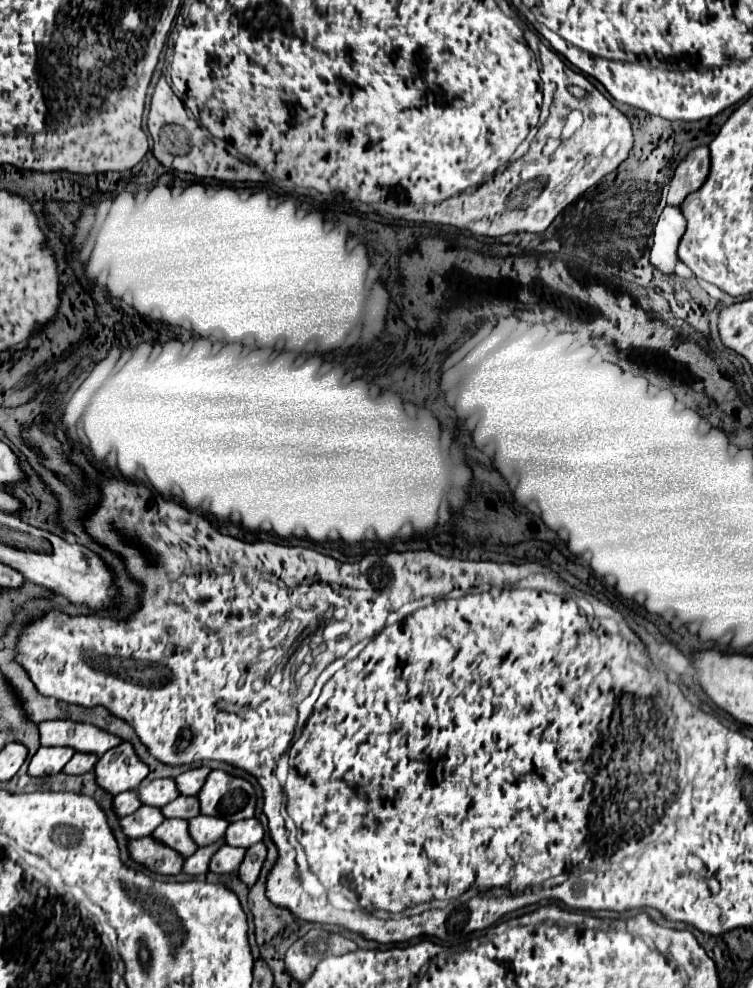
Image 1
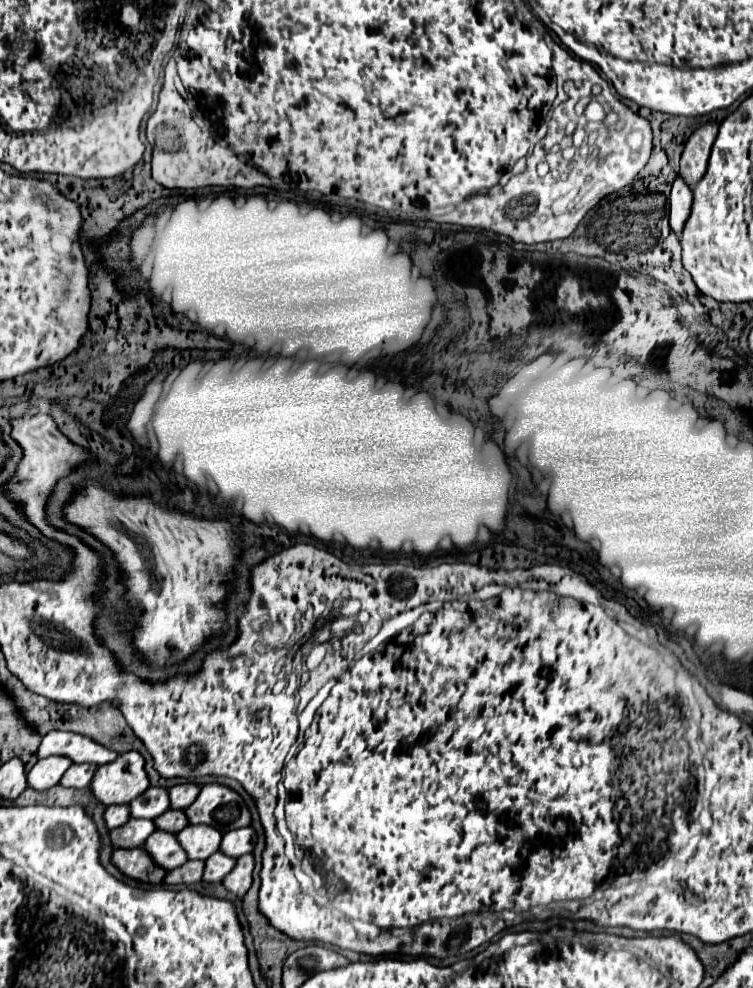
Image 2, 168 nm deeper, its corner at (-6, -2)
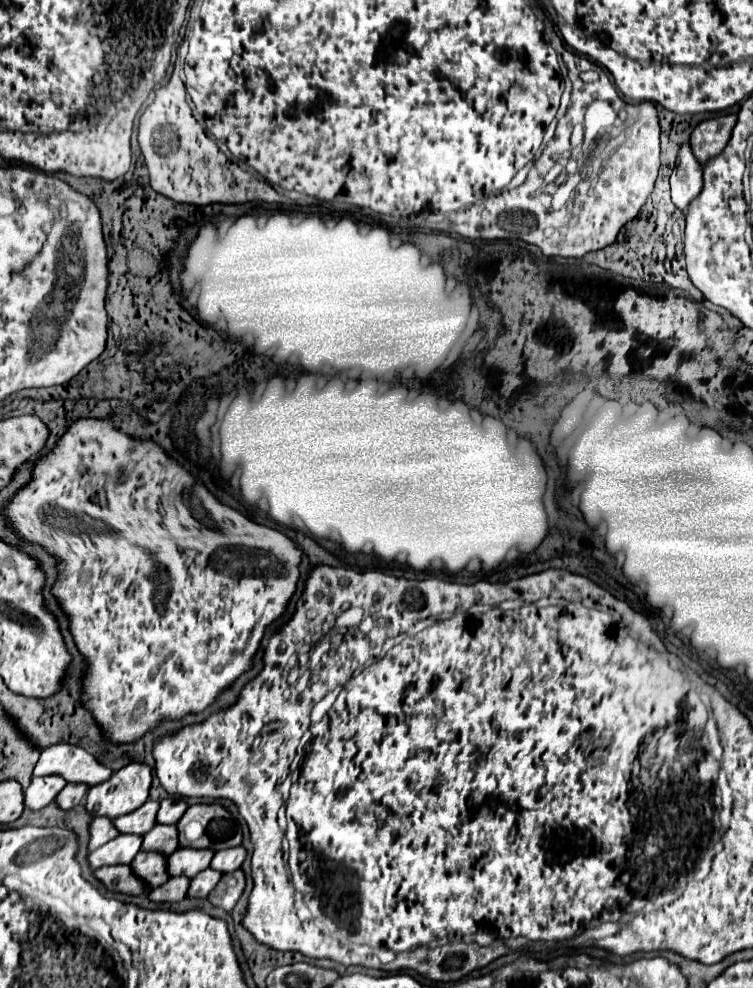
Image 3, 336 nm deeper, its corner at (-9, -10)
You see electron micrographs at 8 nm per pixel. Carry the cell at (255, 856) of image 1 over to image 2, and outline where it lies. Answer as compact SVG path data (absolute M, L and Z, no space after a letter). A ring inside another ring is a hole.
M246 854L246 856L238 858L234 872L230 872L230 876L226 876L226 880L222 880L222 884L226 886L226 890L230 890L232 894L242 898L252 886L252 870L254 870L254 854Z

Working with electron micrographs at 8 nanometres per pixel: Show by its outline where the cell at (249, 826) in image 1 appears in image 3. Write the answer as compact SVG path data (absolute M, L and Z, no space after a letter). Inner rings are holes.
M237 846L237 848L231 848L231 850L225 850L225 852L217 852L211 860L211 868L221 872L221 874L227 874L227 872L233 872L237 868L241 868L243 860L245 860L245 848L243 846Z

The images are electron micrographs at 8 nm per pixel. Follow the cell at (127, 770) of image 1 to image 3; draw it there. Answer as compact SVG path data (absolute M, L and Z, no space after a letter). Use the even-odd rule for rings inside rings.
M127 764L109 780L89 788L85 808L91 816L107 816L111 820L143 806L149 798L151 768L147 764Z

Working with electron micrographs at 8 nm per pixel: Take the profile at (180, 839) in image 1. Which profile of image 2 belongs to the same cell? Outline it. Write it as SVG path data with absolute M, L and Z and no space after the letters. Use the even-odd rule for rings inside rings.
M156 830L150 836L150 840L146 840L144 848L154 856L154 862L162 864L162 868L166 868L166 870L174 870L188 862L186 850L180 846L176 834L172 834L172 832Z

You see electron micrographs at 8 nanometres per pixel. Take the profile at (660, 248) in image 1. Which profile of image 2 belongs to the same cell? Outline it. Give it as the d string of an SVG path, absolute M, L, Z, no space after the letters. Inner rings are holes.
M676 178L670 194L670 228L674 234L680 234L688 216L690 216L690 206L692 206L692 190L682 184L682 178Z

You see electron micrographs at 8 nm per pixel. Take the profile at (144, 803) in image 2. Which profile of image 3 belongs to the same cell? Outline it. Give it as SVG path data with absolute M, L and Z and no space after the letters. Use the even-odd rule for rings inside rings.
M147 800L147 802L145 802L141 808L137 808L135 812L129 812L129 814L119 816L117 820L113 820L113 826L115 826L117 832L121 832L121 834L145 836L145 834L155 826L157 808L159 808L159 802Z

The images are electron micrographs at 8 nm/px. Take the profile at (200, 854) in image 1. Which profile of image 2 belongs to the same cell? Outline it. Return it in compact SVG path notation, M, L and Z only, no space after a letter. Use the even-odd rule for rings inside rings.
M188 860L184 866L170 870L164 882L168 882L168 884L194 884L194 882L202 880L202 874L204 874L204 862L202 860Z

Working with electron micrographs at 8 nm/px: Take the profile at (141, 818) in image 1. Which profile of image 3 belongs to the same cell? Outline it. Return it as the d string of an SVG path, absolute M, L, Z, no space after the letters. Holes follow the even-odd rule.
M117 836L111 842L103 844L95 852L87 856L91 868L101 868L101 866L111 866L111 864L131 864L135 854L141 848L141 836Z

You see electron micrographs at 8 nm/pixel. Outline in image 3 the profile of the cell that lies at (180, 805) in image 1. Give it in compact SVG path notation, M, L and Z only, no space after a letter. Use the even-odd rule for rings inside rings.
M157 824L151 832L147 832L147 836L143 838L141 850L143 852L159 852L169 856L171 852L177 850L177 828L175 826L163 826Z

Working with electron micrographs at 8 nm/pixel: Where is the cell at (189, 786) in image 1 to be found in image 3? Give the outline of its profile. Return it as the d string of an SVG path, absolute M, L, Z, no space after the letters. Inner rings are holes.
M169 796L161 800L159 812L157 812L157 824L177 824L177 820L183 816L187 808L187 802L175 796Z

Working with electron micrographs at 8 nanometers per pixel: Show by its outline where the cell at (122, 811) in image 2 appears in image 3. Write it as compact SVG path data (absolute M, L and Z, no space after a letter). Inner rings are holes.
M93 818L91 824L89 824L89 844L87 844L87 850L93 852L95 848L103 846L105 842L113 840L117 836L117 832L113 830L111 826L111 820L109 818Z

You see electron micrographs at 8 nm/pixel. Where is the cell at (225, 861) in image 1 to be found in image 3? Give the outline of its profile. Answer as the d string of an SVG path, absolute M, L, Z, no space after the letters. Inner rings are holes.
M207 868L205 872L199 872L191 884L189 884L189 890L187 890L187 898L207 898L209 892L217 886L221 874L217 874L215 870Z

